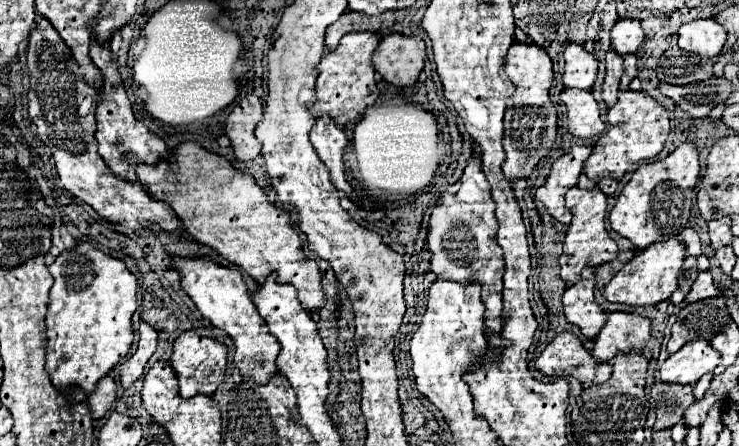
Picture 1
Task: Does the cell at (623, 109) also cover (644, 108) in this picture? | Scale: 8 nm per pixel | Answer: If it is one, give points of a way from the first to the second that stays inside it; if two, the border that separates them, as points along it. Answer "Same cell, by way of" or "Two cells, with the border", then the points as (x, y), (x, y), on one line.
Same cell, by way of (634, 106)

